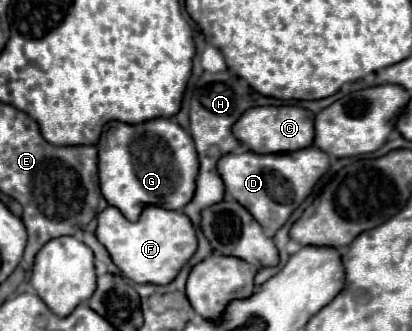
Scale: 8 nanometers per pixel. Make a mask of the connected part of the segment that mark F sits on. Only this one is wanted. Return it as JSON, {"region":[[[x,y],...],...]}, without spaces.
{"region":[[[107,206],[97,214],[95,236],[105,246],[121,274],[137,284],[171,282],[197,248],[191,220],[181,210],[165,210],[161,206],[147,206],[137,222],[129,222],[115,206]]]}

